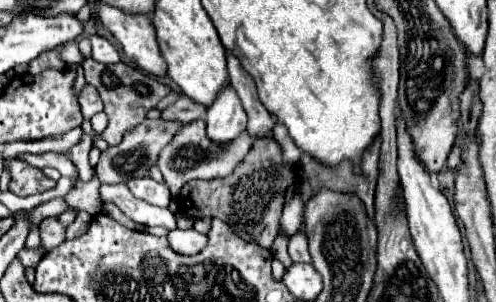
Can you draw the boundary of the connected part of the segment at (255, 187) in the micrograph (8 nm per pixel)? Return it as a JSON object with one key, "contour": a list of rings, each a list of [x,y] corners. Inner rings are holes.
{"contour":[[[255,140],[251,152],[233,170],[233,174],[213,180],[191,180],[189,200],[195,210],[191,212],[191,216],[193,218],[217,216],[225,220],[233,228],[233,232],[245,242],[255,242],[261,248],[269,250],[279,232],[279,218],[285,202],[285,192],[295,182],[295,176],[291,172],[293,168],[287,168],[279,160],[269,160],[269,158],[281,158],[281,148],[277,146],[277,142]]]}

